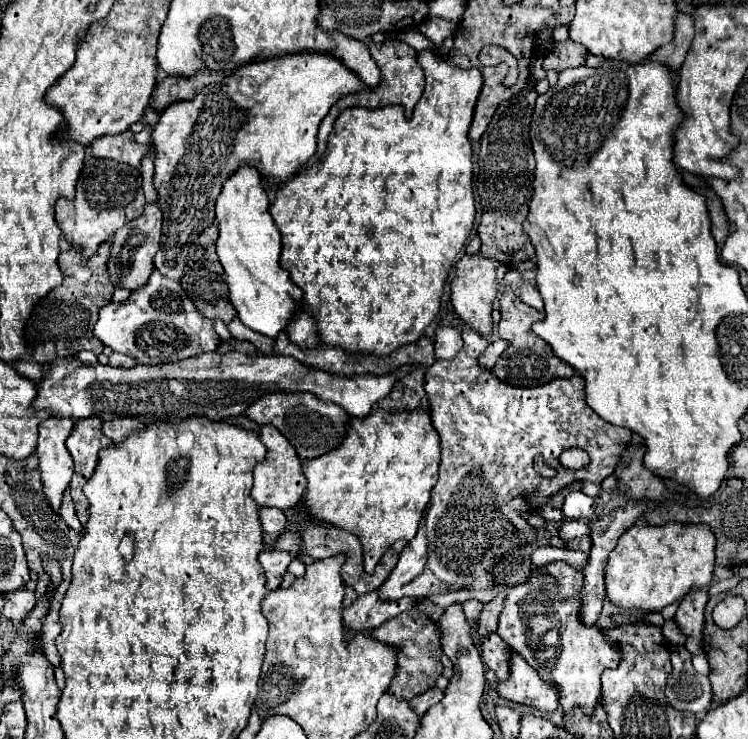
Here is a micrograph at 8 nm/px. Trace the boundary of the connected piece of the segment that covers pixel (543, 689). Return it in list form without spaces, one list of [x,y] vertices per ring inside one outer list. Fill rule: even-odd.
[[[512,653],[510,679],[496,685],[496,691],[502,699],[534,707],[540,713],[554,713],[558,709],[558,693],[554,693],[554,685],[546,685],[546,681],[542,681],[518,653]]]

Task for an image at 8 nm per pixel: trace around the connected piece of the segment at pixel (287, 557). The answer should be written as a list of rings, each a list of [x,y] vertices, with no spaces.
[[[262,551],[260,553],[260,565],[264,567],[264,575],[266,575],[266,591],[274,591],[280,587],[282,577],[292,561],[292,555],[286,551]]]

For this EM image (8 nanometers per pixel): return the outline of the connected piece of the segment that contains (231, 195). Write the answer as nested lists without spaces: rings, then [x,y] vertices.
[[[254,169],[234,173],[216,199],[216,223],[220,229],[216,249],[226,271],[230,301],[238,311],[238,319],[252,331],[276,339],[298,309],[302,309],[304,291],[294,285],[288,271],[280,267],[280,231],[268,213],[268,205],[262,177],[258,177]]]

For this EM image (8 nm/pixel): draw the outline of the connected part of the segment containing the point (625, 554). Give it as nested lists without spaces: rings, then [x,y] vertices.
[[[668,523],[664,527],[632,525],[618,541],[606,565],[606,597],[626,611],[660,611],[680,601],[690,589],[702,589],[714,577],[714,533],[706,525]]]

